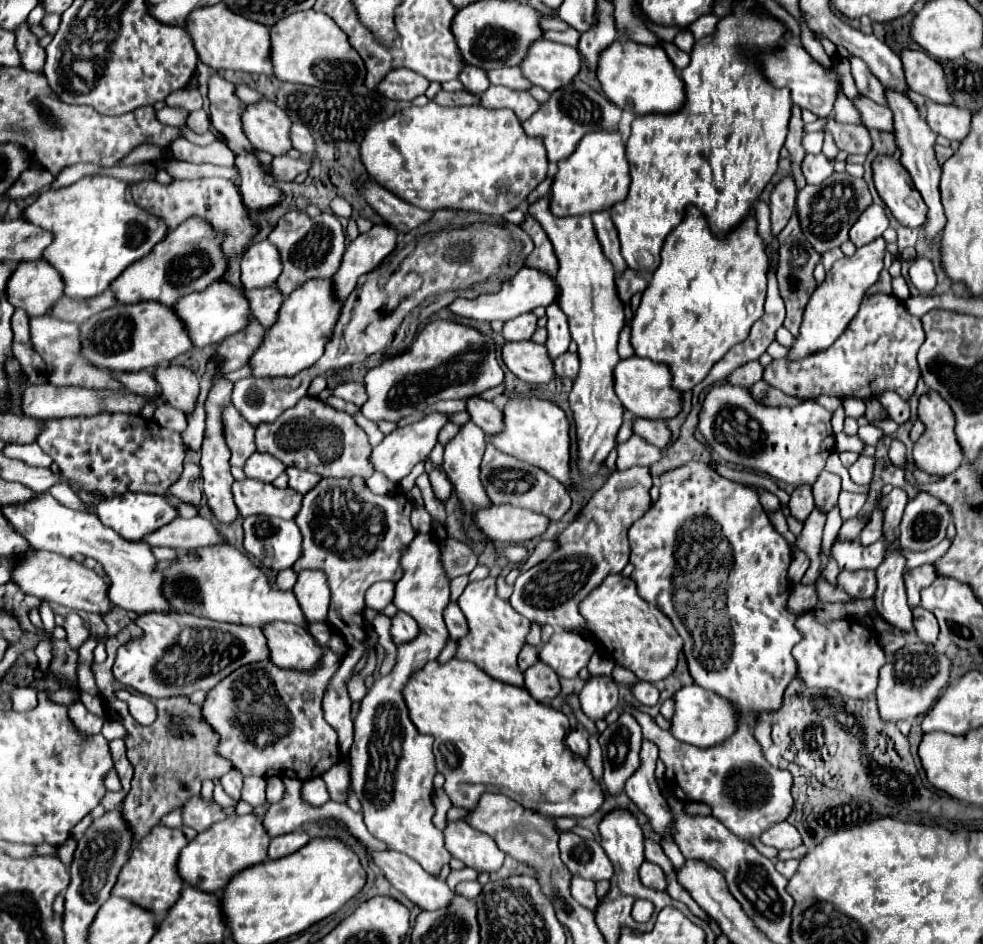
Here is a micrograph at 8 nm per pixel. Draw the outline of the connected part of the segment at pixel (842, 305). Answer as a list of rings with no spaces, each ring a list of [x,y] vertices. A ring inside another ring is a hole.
[[[877,238],[863,248],[857,248],[857,252],[851,258],[841,258],[833,264],[833,268],[827,272],[825,280],[821,282],[821,286],[817,286],[817,290],[813,292],[813,296],[805,306],[799,336],[795,338],[787,354],[787,360],[801,360],[811,352],[815,354],[823,348],[829,348],[843,334],[847,324],[855,318],[865,292],[879,278],[879,272],[883,270],[883,254],[885,254],[885,240]]]

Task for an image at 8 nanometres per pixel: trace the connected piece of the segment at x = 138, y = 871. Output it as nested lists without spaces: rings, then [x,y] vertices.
[[[163,824],[155,826],[145,838],[143,842],[139,842],[133,850],[129,860],[125,862],[125,866],[121,868],[119,880],[113,888],[113,894],[127,898],[147,910],[155,910],[157,914],[165,914],[177,900],[183,888],[183,878],[177,872],[177,860],[179,860],[179,852],[187,846],[187,838],[183,834],[183,830],[179,828],[167,828]]]

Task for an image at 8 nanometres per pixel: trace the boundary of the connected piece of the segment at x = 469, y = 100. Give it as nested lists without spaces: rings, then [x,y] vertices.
[[[441,90],[433,102],[437,102],[439,106],[469,106],[469,104],[479,104],[479,96],[475,96],[467,90],[461,90],[461,92]]]

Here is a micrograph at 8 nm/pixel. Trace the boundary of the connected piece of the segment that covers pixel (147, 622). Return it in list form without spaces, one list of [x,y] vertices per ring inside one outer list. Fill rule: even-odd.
[[[149,612],[141,614],[135,624],[143,630],[143,636],[131,638],[117,650],[117,658],[113,664],[113,676],[123,686],[135,688],[137,692],[149,696],[149,698],[171,698],[171,696],[191,696],[197,690],[209,692],[215,684],[219,684],[225,676],[229,676],[233,670],[267,660],[267,646],[261,630],[243,626],[243,624],[227,624],[227,622],[215,622],[207,618],[197,618],[185,612]]]

